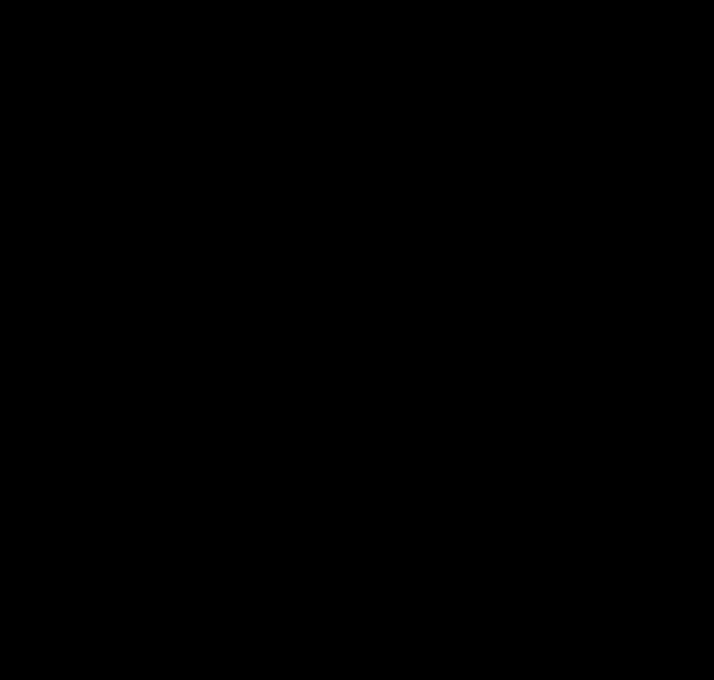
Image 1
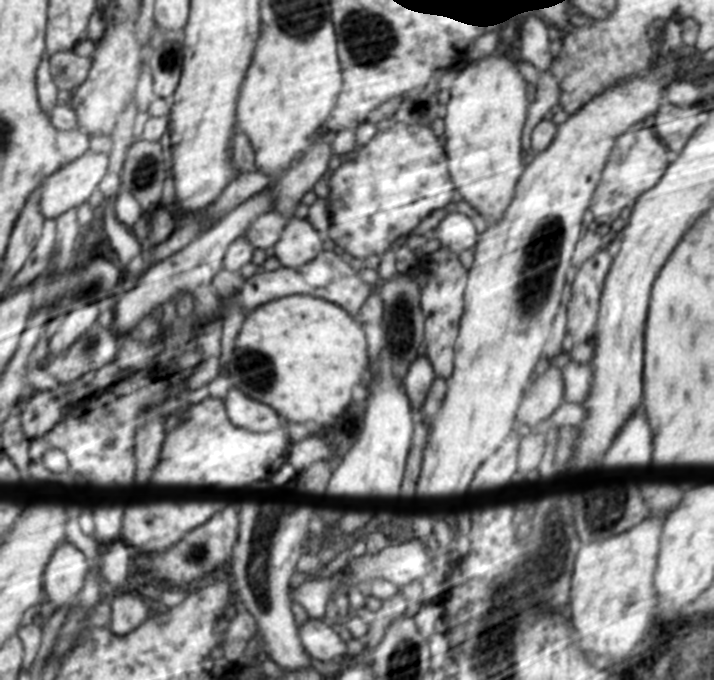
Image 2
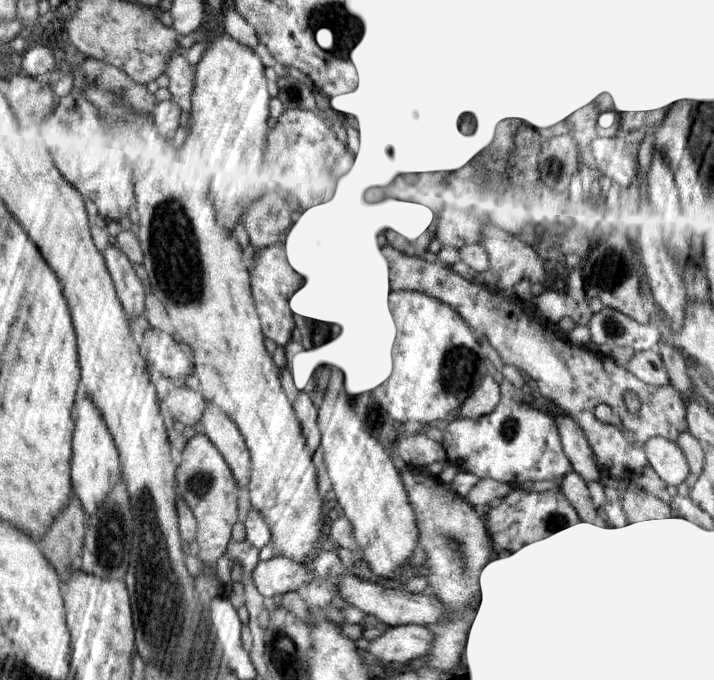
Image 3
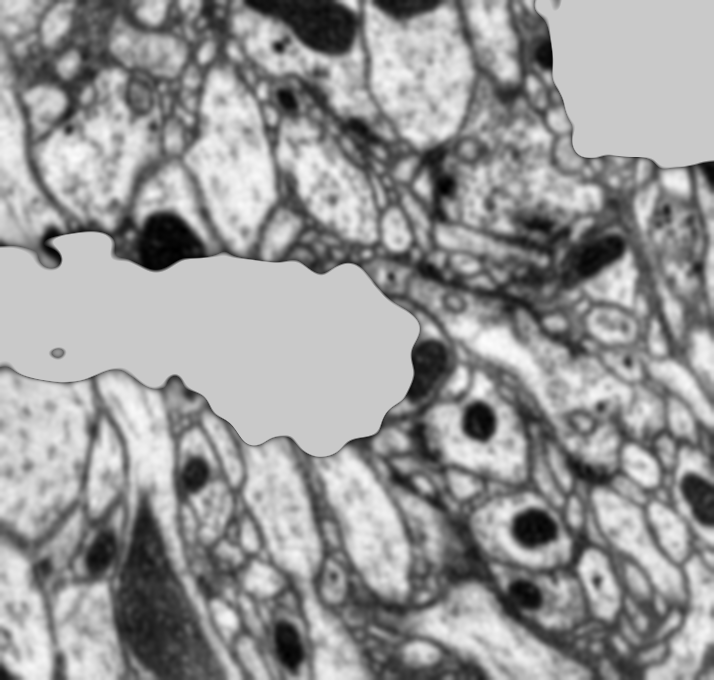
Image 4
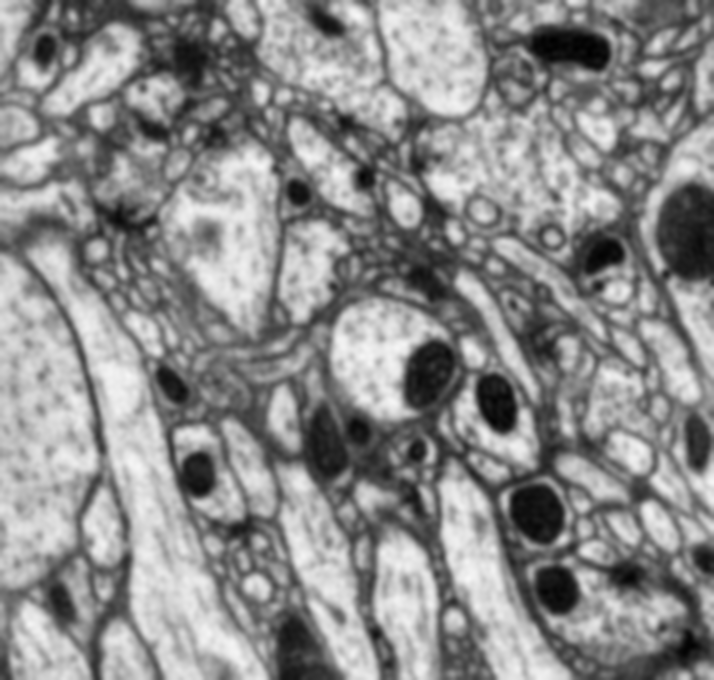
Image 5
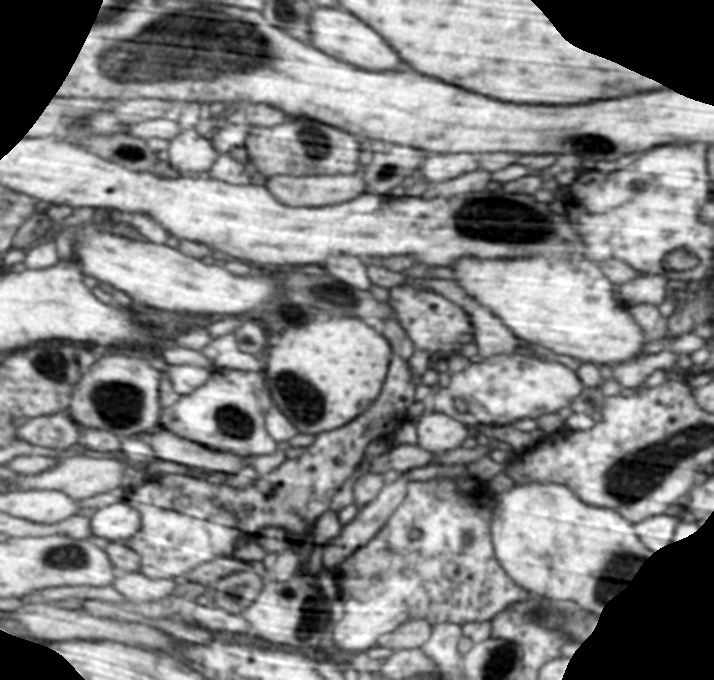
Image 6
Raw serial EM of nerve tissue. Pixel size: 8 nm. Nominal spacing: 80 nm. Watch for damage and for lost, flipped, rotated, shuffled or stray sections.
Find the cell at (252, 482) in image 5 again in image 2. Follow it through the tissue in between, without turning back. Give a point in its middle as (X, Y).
(494, 473)

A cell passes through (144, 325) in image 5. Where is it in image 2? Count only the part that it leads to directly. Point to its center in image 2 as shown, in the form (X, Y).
(547, 394)

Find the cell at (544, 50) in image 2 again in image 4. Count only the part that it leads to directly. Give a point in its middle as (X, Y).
(191, 3)

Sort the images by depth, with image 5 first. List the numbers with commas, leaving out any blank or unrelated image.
5, 6, 4, 3, 2

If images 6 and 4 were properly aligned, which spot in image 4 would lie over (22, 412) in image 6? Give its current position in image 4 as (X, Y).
(591, 598)

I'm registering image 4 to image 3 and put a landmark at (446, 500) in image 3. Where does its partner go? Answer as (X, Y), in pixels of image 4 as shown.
(424, 497)

